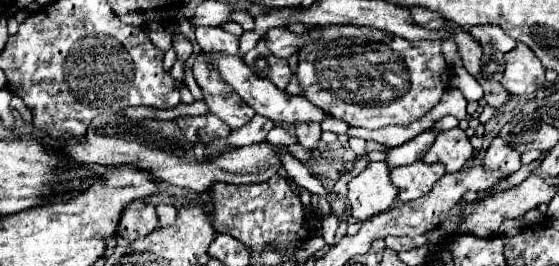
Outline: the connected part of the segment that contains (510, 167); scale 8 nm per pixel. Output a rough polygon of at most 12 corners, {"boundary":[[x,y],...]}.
{"boundary":[[496,136],[482,166],[504,176],[518,172],[520,154]]}

